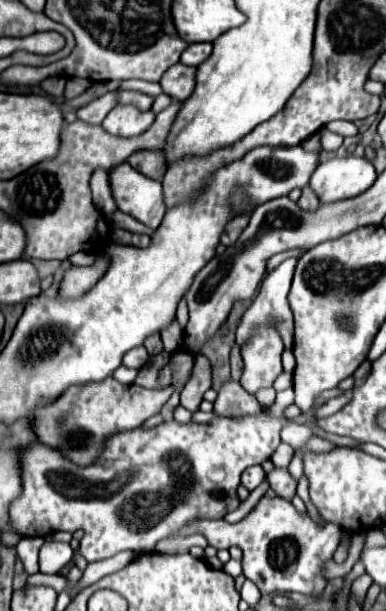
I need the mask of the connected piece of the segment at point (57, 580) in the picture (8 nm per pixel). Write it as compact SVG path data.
M39 572L39 578L37 578L37 574L35 574L35 576L29 576L27 582L29 582L29 584L47 584L47 586L53 586L58 594L67 590L67 580L65 580L61 574L47 576L47 574L41 574L41 572Z

